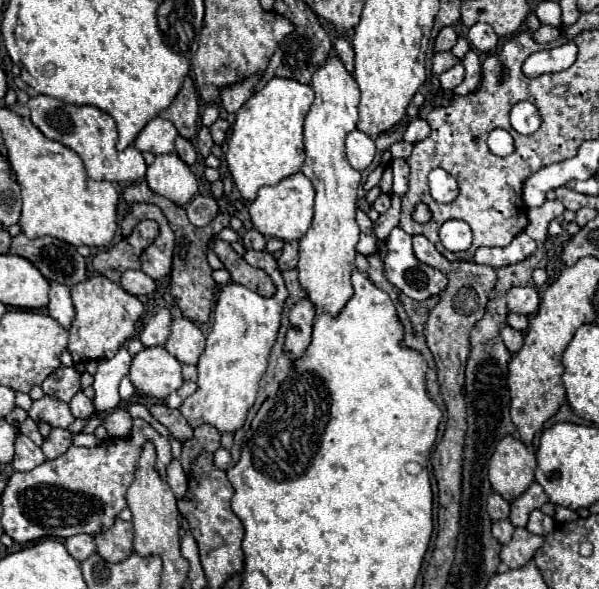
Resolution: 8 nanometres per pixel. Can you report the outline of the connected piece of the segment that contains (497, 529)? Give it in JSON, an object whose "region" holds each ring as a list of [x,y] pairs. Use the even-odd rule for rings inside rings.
{"region":[[[505,519],[503,523],[493,523],[493,537],[495,537],[501,545],[505,545],[505,543],[511,541],[513,529],[515,529],[515,527],[511,527],[511,521],[509,521],[509,519]]]}

